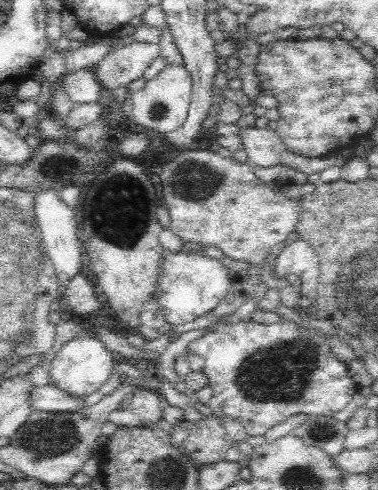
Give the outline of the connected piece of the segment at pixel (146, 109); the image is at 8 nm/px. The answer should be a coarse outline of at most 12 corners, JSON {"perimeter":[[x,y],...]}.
{"perimeter":[[185,63],[162,69],[133,97],[133,125],[170,133],[185,123],[193,83]]}

